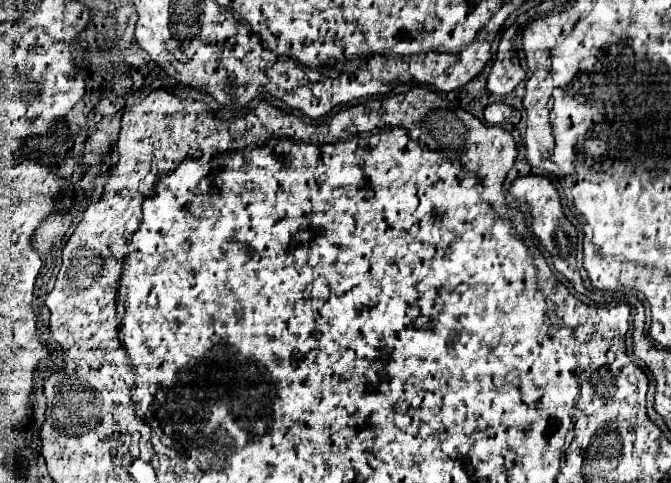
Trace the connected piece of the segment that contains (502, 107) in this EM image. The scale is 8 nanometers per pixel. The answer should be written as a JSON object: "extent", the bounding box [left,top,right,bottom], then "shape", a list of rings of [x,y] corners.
{"extent":[485,103,519,125],"shape":[[[489,103],[485,107],[485,121],[489,125],[503,125],[503,123],[519,123],[519,111],[513,109],[511,105],[505,105],[505,103]]]}

